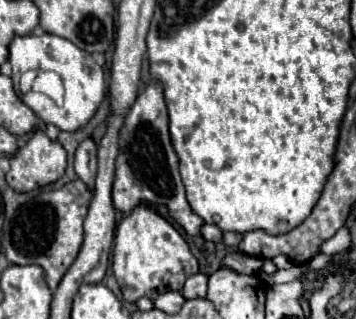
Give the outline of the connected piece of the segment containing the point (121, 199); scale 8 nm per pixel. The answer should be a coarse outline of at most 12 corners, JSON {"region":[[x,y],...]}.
{"region":[[158,84],[120,130],[112,202],[166,206],[198,236]]}

